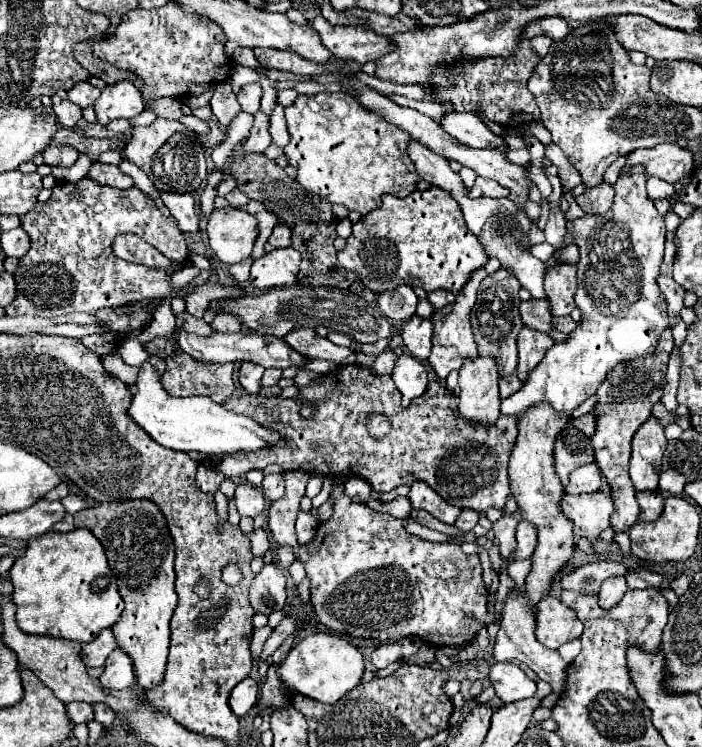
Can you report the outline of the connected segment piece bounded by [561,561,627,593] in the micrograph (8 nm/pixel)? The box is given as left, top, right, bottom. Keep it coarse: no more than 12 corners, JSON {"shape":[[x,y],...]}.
{"shape":[[597,561],[561,577],[563,589],[599,593],[599,585],[625,576],[617,561]]}

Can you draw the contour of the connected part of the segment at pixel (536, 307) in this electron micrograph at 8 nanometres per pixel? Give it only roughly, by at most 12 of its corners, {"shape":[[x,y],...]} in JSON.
{"shape":[[547,299],[523,301],[523,325],[545,331],[555,341],[567,335],[555,331]]}

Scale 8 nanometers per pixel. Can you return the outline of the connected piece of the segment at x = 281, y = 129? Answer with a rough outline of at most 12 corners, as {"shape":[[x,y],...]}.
{"shape":[[277,105],[271,113],[269,133],[273,145],[285,147],[289,133],[285,127],[285,107]]}

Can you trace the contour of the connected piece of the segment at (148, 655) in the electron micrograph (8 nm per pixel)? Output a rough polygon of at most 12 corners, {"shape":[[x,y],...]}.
{"shape":[[149,499],[85,507],[125,609],[111,627],[137,683],[163,681],[175,545]]}

